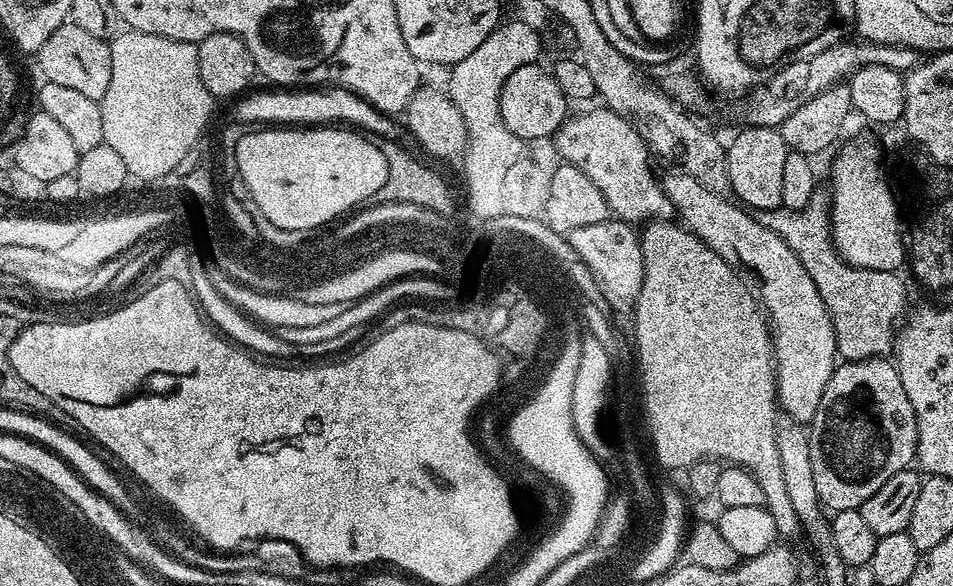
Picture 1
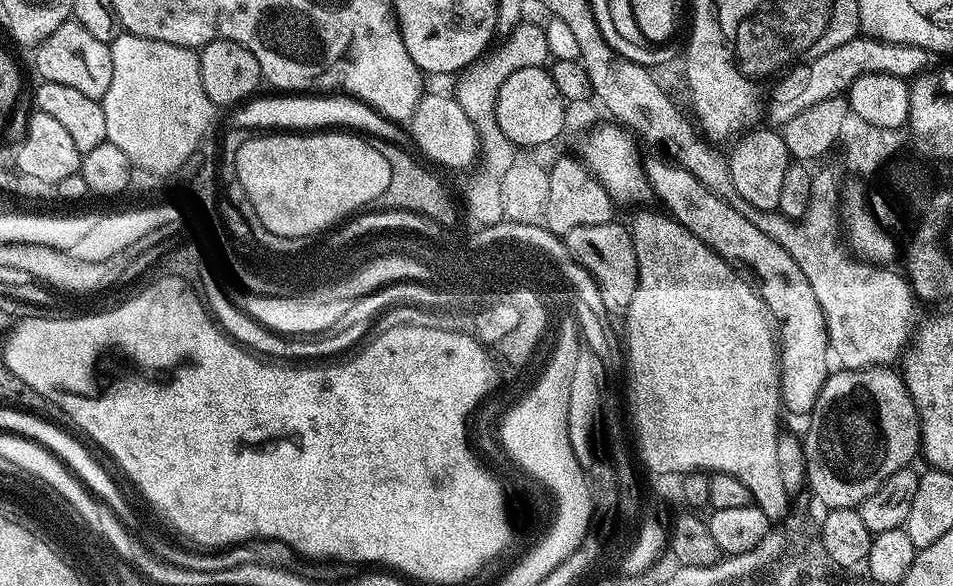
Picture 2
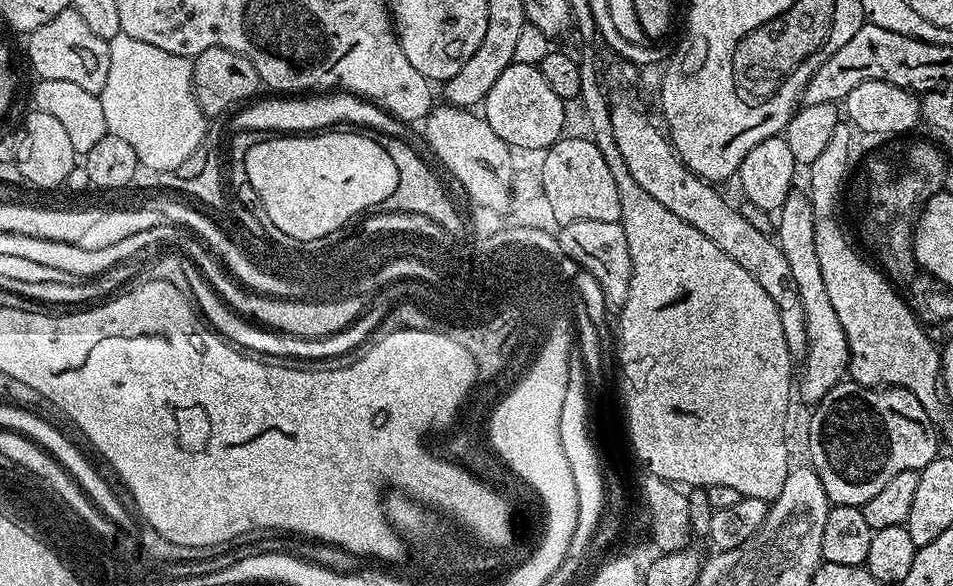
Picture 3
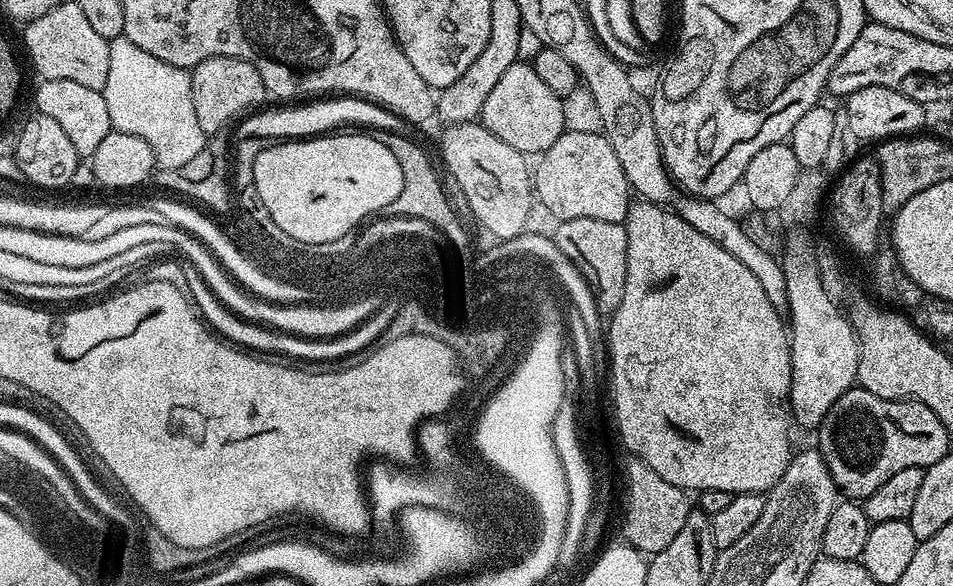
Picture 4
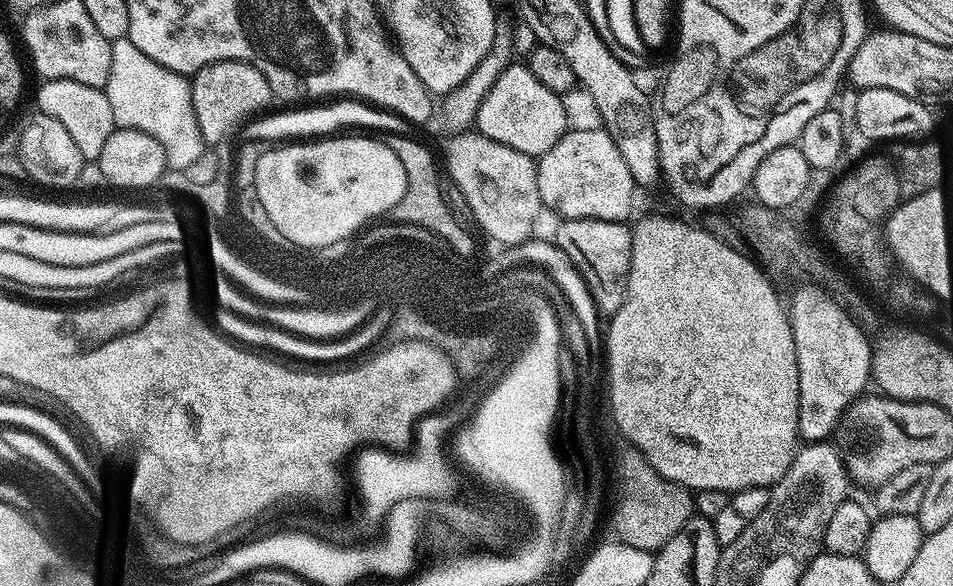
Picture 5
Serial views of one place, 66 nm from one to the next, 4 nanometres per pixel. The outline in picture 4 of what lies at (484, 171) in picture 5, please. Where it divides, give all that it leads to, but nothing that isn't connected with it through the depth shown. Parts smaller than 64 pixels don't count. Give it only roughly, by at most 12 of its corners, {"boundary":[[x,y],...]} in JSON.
{"boundary":[[483,123],[443,129],[447,175],[501,235],[531,218],[525,153]]}

